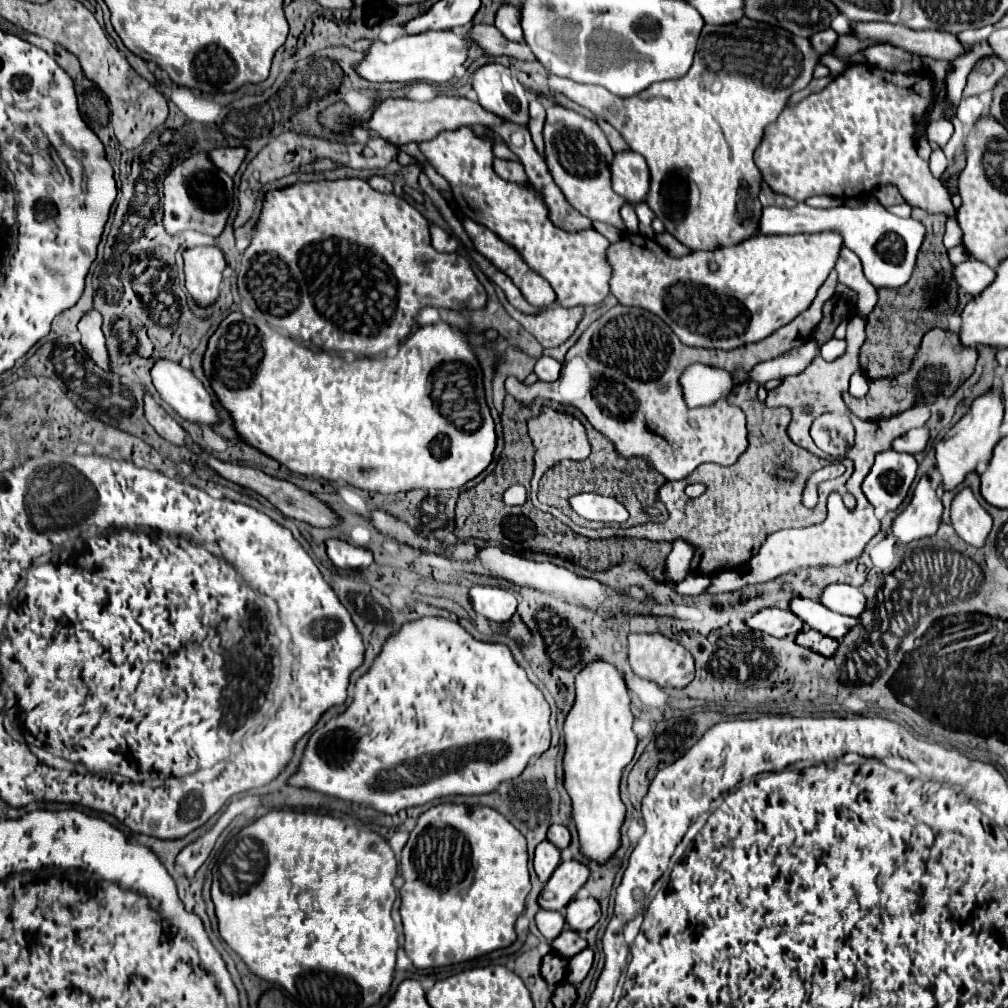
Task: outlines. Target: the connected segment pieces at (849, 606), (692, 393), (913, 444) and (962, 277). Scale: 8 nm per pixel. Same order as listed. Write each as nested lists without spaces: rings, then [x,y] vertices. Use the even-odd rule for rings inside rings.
[[[839,582],[825,586],[819,596],[819,602],[829,610],[835,610],[845,616],[859,616],[859,612],[863,612],[865,608],[865,600],[859,588]]]
[[[691,364],[681,376],[681,386],[685,392],[687,404],[691,408],[699,408],[719,398],[725,398],[727,392],[735,388],[735,382],[731,380],[729,372],[723,372],[711,366]]]
[[[915,428],[903,436],[899,436],[893,442],[893,450],[895,452],[907,452],[907,454],[917,454],[925,448],[929,440],[929,430],[927,428]]]
[[[967,260],[953,268],[953,278],[967,294],[975,296],[995,280],[995,270],[981,260]]]

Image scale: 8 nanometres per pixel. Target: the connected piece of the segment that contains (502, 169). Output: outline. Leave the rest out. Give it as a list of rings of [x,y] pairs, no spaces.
[[[495,158],[493,168],[495,168],[495,172],[497,172],[501,178],[505,178],[505,180],[511,180],[511,182],[523,182],[523,180],[527,180],[525,170],[523,170],[523,166],[521,166],[521,162]]]

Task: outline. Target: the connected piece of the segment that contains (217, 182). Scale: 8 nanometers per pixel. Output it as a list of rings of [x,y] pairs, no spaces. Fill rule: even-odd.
[[[215,148],[209,154],[207,152],[191,154],[185,160],[181,160],[175,168],[171,168],[171,172],[163,182],[165,184],[165,216],[163,216],[165,230],[169,234],[179,234],[185,228],[201,228],[203,234],[219,236],[233,210],[231,176],[235,176],[245,156],[247,156],[247,148]]]

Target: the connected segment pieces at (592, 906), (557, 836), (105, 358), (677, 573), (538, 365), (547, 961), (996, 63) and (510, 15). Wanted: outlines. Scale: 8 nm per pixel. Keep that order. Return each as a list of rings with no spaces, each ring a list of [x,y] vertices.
[[[593,898],[585,900],[571,900],[565,908],[565,922],[571,930],[585,934],[601,916],[599,902]]]
[[[553,824],[553,826],[547,830],[547,840],[549,840],[551,844],[555,844],[559,850],[563,850],[563,848],[569,846],[569,842],[571,842],[571,834],[569,834],[569,830],[567,830],[565,826],[561,826],[561,824]]]
[[[95,310],[87,312],[79,322],[79,332],[81,332],[81,346],[87,352],[87,356],[93,360],[93,364],[105,372],[111,372],[111,364],[109,364],[111,360],[105,348],[105,336],[101,332],[99,312]]]
[[[677,540],[672,543],[671,554],[667,556],[667,562],[665,562],[665,578],[671,580],[671,582],[681,582],[685,580],[687,576],[687,570],[689,570],[689,562],[693,558],[693,546],[683,542],[683,540]]]
[[[541,356],[537,362],[535,362],[535,374],[539,380],[543,382],[553,382],[559,378],[559,372],[561,372],[561,364],[555,360],[555,358],[549,358],[549,356]]]
[[[547,954],[543,956],[543,964],[541,964],[541,976],[547,984],[555,986],[559,984],[567,974],[567,960],[559,958],[555,954]]]
[[[991,54],[991,56],[983,56],[971,70],[969,78],[967,78],[967,86],[963,90],[963,98],[969,96],[977,96],[985,90],[991,90],[999,78],[1003,78],[1007,74],[1005,70],[1005,62]]]
[[[503,4],[497,12],[495,18],[495,26],[503,32],[503,36],[507,40],[513,42],[525,42],[523,38],[523,28],[521,28],[521,14],[517,8],[513,8],[511,4]]]

